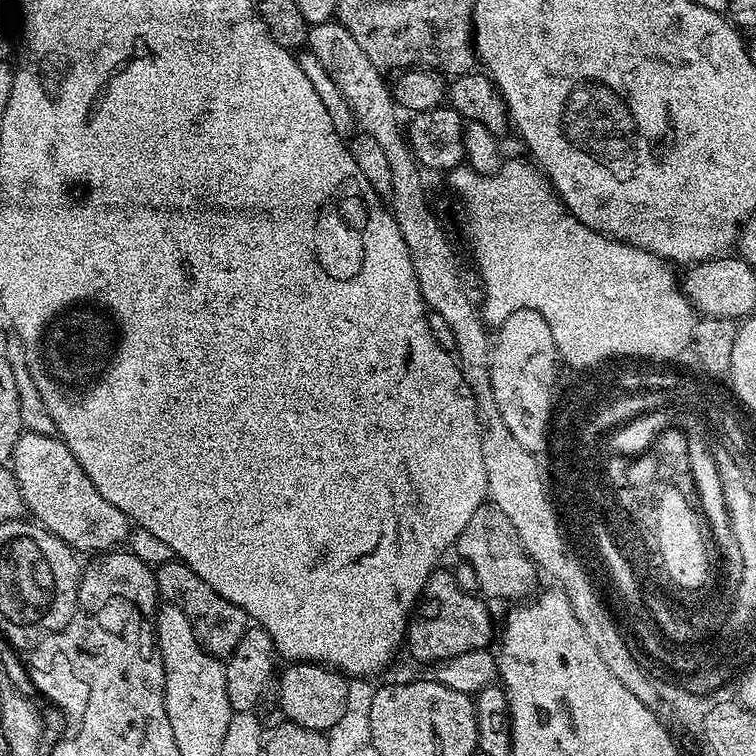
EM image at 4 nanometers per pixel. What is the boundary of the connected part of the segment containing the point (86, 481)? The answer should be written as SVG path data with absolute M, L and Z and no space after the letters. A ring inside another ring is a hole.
M25 431L12 452L10 467L22 490L24 507L33 512L40 527L47 528L63 544L77 553L103 554L116 550L127 541L130 521L118 506L110 506L102 494L94 490L94 482L78 466L78 458L70 454L59 435L47 436Z

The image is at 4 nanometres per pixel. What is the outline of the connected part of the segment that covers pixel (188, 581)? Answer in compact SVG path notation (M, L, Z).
M174 558L166 562L161 568L155 569L155 573L157 593L167 603L178 606L182 614L186 614L202 647L214 657L228 657L234 646L242 642L242 634L246 634L250 627L247 614L234 606L234 602L226 602L226 598L214 594L214 590L210 590L210 586L206 586L206 582L202 582L202 578L198 578L198 574L194 574L194 570L190 570L190 566L180 560Z

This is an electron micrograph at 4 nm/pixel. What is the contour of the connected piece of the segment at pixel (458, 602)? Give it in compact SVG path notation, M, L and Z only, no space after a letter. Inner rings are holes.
M451 571L432 573L424 585L418 611L410 624L412 652L418 659L439 662L491 645L492 616L488 613L488 604L479 595L471 596L468 592L471 591L465 590Z

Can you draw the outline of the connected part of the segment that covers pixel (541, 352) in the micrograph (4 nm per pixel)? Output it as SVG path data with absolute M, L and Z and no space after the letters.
M516 310L496 330L491 354L491 385L506 426L522 446L543 453L552 418L554 382L558 380L556 343L546 320L536 310Z

